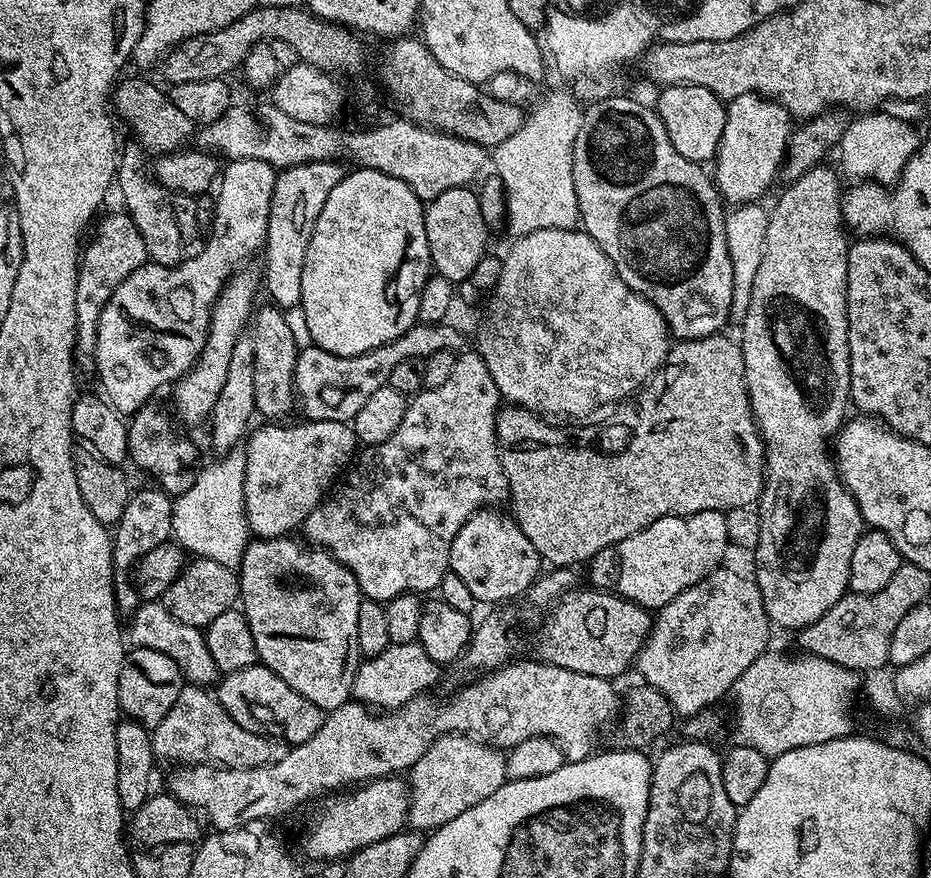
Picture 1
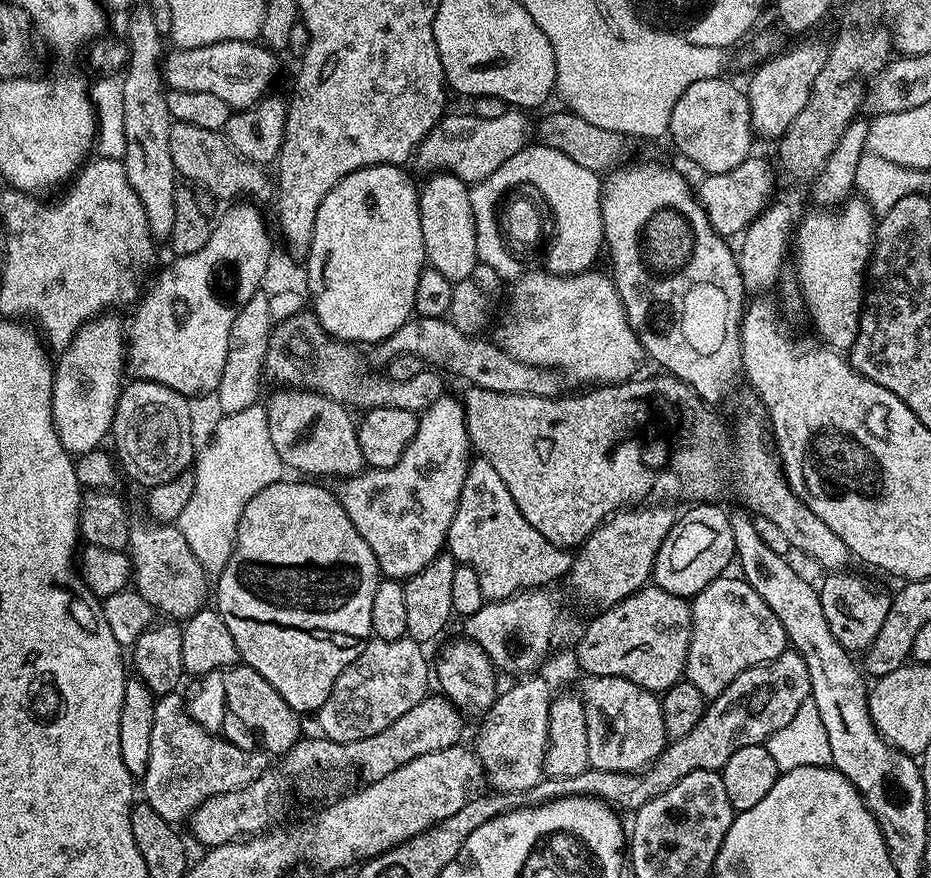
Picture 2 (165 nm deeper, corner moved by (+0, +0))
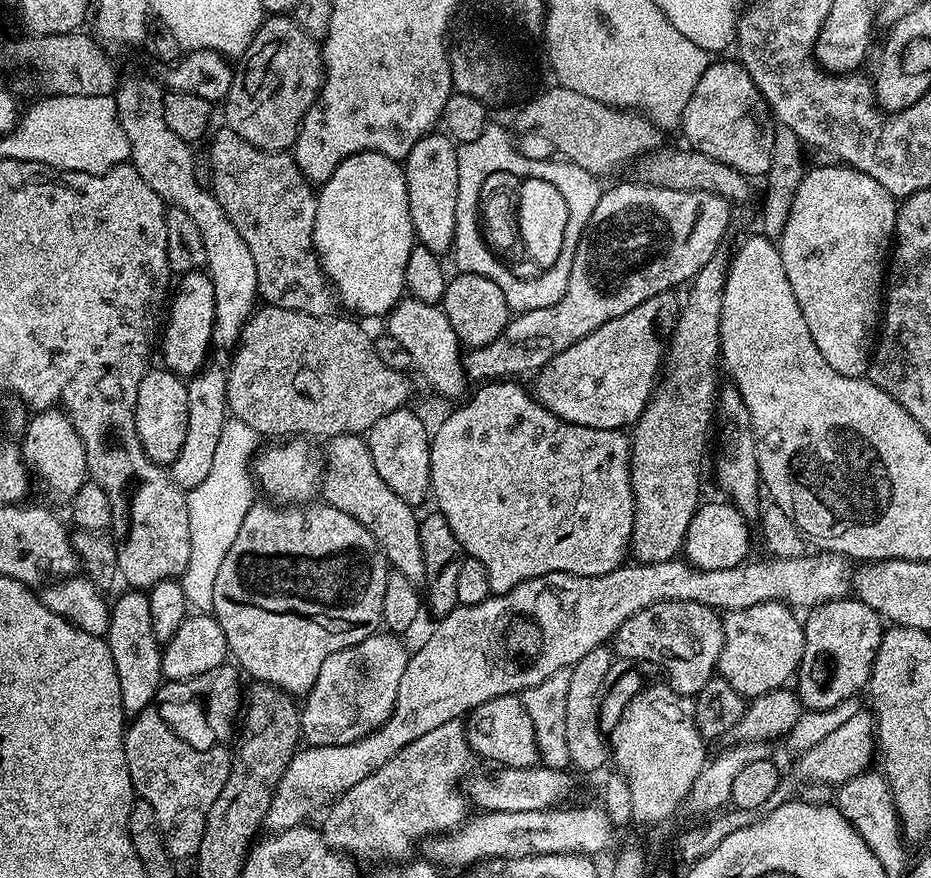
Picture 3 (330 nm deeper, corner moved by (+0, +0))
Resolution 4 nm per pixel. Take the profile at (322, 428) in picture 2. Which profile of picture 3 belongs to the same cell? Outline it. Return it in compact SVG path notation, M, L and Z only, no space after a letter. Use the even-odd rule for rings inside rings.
M345 434L331 437L322 452L322 479L318 485L323 503L331 508L350 514L369 532L384 551L389 565L395 571L406 574L410 582L420 586L428 579L426 562L422 558L422 538L420 537L420 520L417 509L411 504L402 502L382 477L374 470L374 458L370 458L368 441L360 434Z

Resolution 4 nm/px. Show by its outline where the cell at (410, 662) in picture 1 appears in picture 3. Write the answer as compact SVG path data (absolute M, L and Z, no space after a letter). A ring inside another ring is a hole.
M396 634L367 636L361 644L338 650L330 654L326 662L322 662L322 670L318 670L318 678L308 695L303 697L300 708L300 735L311 747L353 744L379 730L386 718L390 718L398 698L398 685L402 683L402 674L406 671L410 655L409 649L404 649L400 640L403 639Z

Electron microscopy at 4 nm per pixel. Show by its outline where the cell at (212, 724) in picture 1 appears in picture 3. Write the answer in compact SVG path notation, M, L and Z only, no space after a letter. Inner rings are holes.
M153 706L131 717L124 729L126 766L130 770L133 789L139 799L148 800L156 811L160 837L173 860L183 862L200 851L202 834L214 798L222 794L230 774L232 752L224 746L196 750L187 745L160 717L159 707Z

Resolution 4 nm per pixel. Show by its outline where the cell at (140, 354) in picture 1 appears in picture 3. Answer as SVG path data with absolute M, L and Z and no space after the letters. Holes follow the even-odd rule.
M203 271L185 272L179 280L180 285L177 288L175 285L170 307L167 309L168 325L164 328L164 341L161 342L160 348L164 351L163 367L181 378L191 378L205 367L209 359L208 348L213 347L212 331L216 325L214 286L212 279Z

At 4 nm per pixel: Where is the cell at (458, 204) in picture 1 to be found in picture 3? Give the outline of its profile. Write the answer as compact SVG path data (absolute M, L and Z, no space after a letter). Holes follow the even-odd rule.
M429 134L414 142L414 150L402 162L406 178L406 198L410 210L412 235L416 244L426 246L434 255L451 253L458 210L457 145L447 134Z

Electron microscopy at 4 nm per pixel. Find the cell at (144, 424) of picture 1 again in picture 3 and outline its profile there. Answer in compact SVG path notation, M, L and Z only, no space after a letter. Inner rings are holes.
M163 366L148 369L138 386L135 430L143 452L156 464L171 465L186 438L187 383Z

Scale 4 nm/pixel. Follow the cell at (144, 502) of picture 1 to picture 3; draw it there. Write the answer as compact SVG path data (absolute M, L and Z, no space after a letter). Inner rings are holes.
M209 363L187 381L187 419L186 438L170 465L172 481L182 490L187 490L206 482L206 474L213 467L214 453L217 451L218 438L222 426L229 420L228 399L226 398L227 371L223 367Z

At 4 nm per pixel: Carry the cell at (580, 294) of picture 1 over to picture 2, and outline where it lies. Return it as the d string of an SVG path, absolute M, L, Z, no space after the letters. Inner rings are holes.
M597 270L578 272L575 276L530 271L511 285L512 297L508 305L506 300L502 315L495 321L494 342L502 351L510 358L518 358L518 362L568 375L584 384L580 386L618 384L639 373L636 371L640 363L646 360L644 347L626 318L624 303L611 275L603 276Z

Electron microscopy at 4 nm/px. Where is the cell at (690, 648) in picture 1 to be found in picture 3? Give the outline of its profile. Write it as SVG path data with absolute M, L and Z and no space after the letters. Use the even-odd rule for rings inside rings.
M771 600L723 613L722 619L724 645L718 675L730 682L740 696L755 698L775 688L783 688L797 675L804 653L804 625L789 605Z

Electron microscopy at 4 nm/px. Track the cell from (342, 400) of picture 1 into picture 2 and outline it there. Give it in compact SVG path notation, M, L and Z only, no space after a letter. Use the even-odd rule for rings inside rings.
M410 318L390 338L375 345L376 360L380 366L387 365L398 354L414 354L425 365L449 368L456 376L461 376L471 387L490 390L498 394L534 394L535 396L561 395L561 377L551 368L530 366L526 362L518 362L518 358L510 358L491 339L484 340L480 336L467 336L452 325L447 318Z

